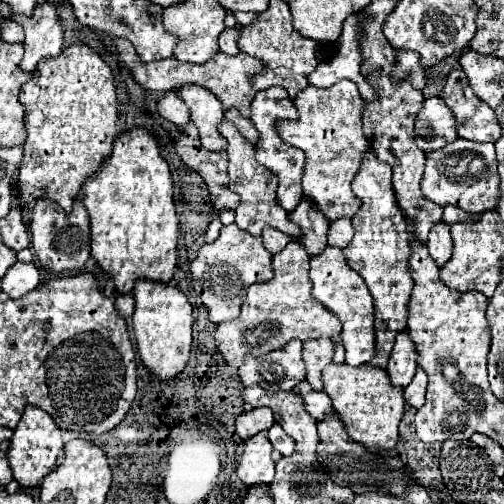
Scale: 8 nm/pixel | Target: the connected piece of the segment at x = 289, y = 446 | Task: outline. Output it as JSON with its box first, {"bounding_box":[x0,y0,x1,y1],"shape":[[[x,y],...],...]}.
{"bounding_box":[268,424,294,456],"shape":[[[274,424],[270,430],[268,430],[268,440],[272,442],[274,450],[280,454],[280,456],[290,456],[290,452],[294,452],[294,440],[282,430],[282,426]]]}

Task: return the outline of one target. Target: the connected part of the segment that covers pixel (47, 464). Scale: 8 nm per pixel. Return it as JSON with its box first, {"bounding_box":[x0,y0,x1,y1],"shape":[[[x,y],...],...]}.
{"bounding_box":[6,406,64,488],"shape":[[[26,406],[24,414],[22,414],[22,418],[20,418],[16,430],[14,430],[14,436],[10,440],[10,448],[8,448],[6,456],[8,456],[14,480],[22,488],[34,488],[64,458],[62,430],[58,430],[58,426],[54,424],[54,420],[52,420],[50,414],[46,414],[44,410],[40,410],[36,406]]]}

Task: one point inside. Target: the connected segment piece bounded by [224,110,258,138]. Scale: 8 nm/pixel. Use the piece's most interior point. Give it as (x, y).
(244, 125)

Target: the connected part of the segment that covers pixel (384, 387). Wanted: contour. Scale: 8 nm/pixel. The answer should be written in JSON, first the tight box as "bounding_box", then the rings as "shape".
{"bounding_box":[322,364,404,450],"shape":[[[330,364],[322,372],[324,392],[330,396],[340,422],[344,424],[352,442],[362,444],[364,448],[382,448],[390,450],[398,442],[398,424],[404,414],[404,396],[402,388],[390,384],[386,370],[378,366],[360,366],[352,368],[348,364]]]}

